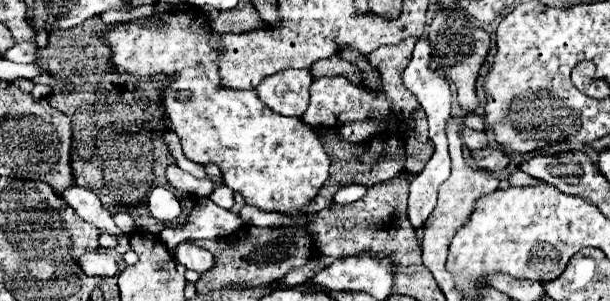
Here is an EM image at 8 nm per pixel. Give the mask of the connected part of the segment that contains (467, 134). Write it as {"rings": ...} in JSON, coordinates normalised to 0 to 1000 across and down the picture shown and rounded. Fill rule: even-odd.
{"rings":[[[757,422],[757,468],[767,495],[793,495],[797,488],[797,442],[793,435],[777,435],[770,422]]]}

